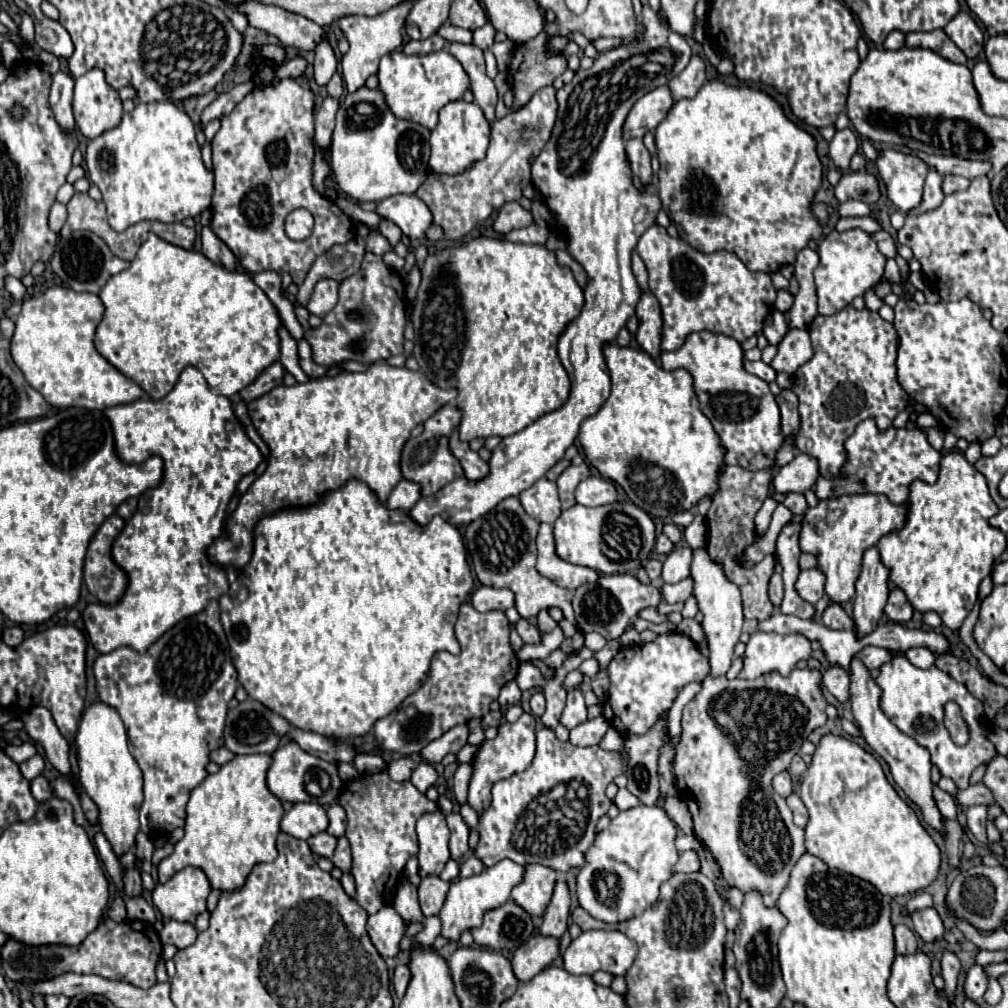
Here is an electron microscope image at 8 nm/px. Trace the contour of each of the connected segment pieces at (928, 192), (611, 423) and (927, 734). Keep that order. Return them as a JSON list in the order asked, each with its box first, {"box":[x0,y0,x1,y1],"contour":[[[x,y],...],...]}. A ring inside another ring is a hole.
[{"box":[916,169,944,213],"contour":[[[930,169],[926,175],[926,185],[924,185],[924,197],[922,197],[922,207],[918,207],[916,213],[926,213],[936,209],[944,199],[942,193],[942,175],[936,169]]]},{"box":[578,343,726,519],"contour":[[[616,343],[606,345],[604,357],[612,375],[612,393],[600,411],[594,417],[584,419],[580,427],[578,439],[586,453],[586,461],[594,465],[602,477],[618,483],[630,501],[652,517],[670,519],[676,513],[694,509],[704,497],[714,497],[718,491],[726,449],[710,419],[700,411],[692,375],[682,369],[672,373],[664,371],[644,351],[620,347]]]},{"box":[876,655,996,775],"contour":[[[898,655],[890,659],[890,663],[884,663],[880,667],[876,683],[882,687],[882,699],[880,699],[882,711],[900,731],[914,737],[920,745],[924,745],[930,751],[932,763],[938,765],[942,775],[958,773],[958,763],[988,763],[996,757],[996,747],[988,739],[990,729],[984,717],[982,703],[976,697],[972,697],[970,691],[962,683],[954,681],[948,673],[940,671],[934,665],[930,669],[914,667],[906,657]],[[948,701],[956,701],[960,705],[962,715],[970,727],[970,741],[964,747],[956,745],[950,739],[948,729],[944,727],[944,705]]]}]

